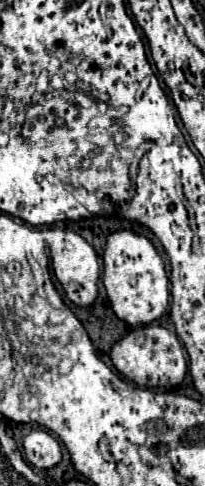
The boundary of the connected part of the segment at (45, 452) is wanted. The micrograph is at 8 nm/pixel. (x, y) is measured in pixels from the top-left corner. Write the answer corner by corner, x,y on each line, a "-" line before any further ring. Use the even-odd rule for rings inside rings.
33,430
23,440
25,458
35,468
53,468
61,462
59,442
45,430

